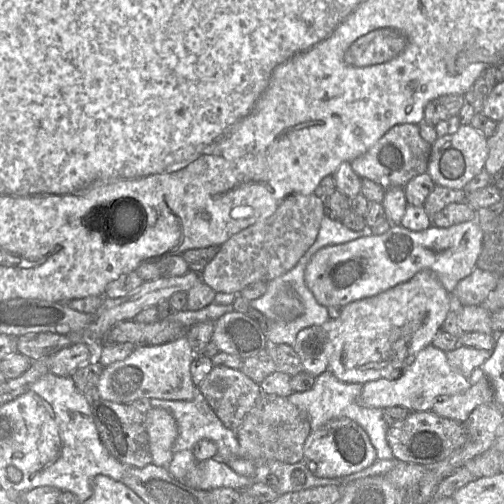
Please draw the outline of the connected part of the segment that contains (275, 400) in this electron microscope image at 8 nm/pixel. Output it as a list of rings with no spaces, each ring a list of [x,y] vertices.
[[[261,393],[236,430],[239,457],[253,462],[276,460],[295,464],[303,459],[304,444],[311,431],[308,414],[291,403],[287,397]]]

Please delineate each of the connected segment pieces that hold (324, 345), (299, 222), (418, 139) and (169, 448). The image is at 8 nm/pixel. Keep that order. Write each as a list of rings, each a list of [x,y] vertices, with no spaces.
[[[322,325],[309,326],[300,330],[293,348],[300,357],[303,371],[317,377],[329,368],[332,343]]]
[[[315,193],[287,196],[269,216],[233,235],[200,274],[216,293],[240,293],[256,282],[269,282],[292,269],[315,242],[325,209]]]
[[[403,123],[391,127],[364,154],[350,164],[360,178],[379,184],[384,190],[404,186],[415,176],[427,172],[432,145],[425,141],[416,124]]]
[[[150,408],[145,413],[152,463],[167,467],[173,457],[178,427],[173,415],[163,408]]]

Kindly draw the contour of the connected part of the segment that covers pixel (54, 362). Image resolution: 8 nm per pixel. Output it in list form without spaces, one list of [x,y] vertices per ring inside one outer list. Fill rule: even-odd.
[[[86,343],[65,347],[48,358],[49,373],[70,377],[79,367],[89,362],[91,354],[91,348]]]

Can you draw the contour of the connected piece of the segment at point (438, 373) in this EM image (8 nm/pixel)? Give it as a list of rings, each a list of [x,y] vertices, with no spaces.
[[[431,344],[416,354],[414,361],[403,369],[399,378],[364,383],[358,404],[367,408],[402,406],[411,412],[430,411],[440,397],[462,393],[484,376],[486,375],[481,367],[474,369],[471,374],[462,374],[449,364],[445,351]]]

